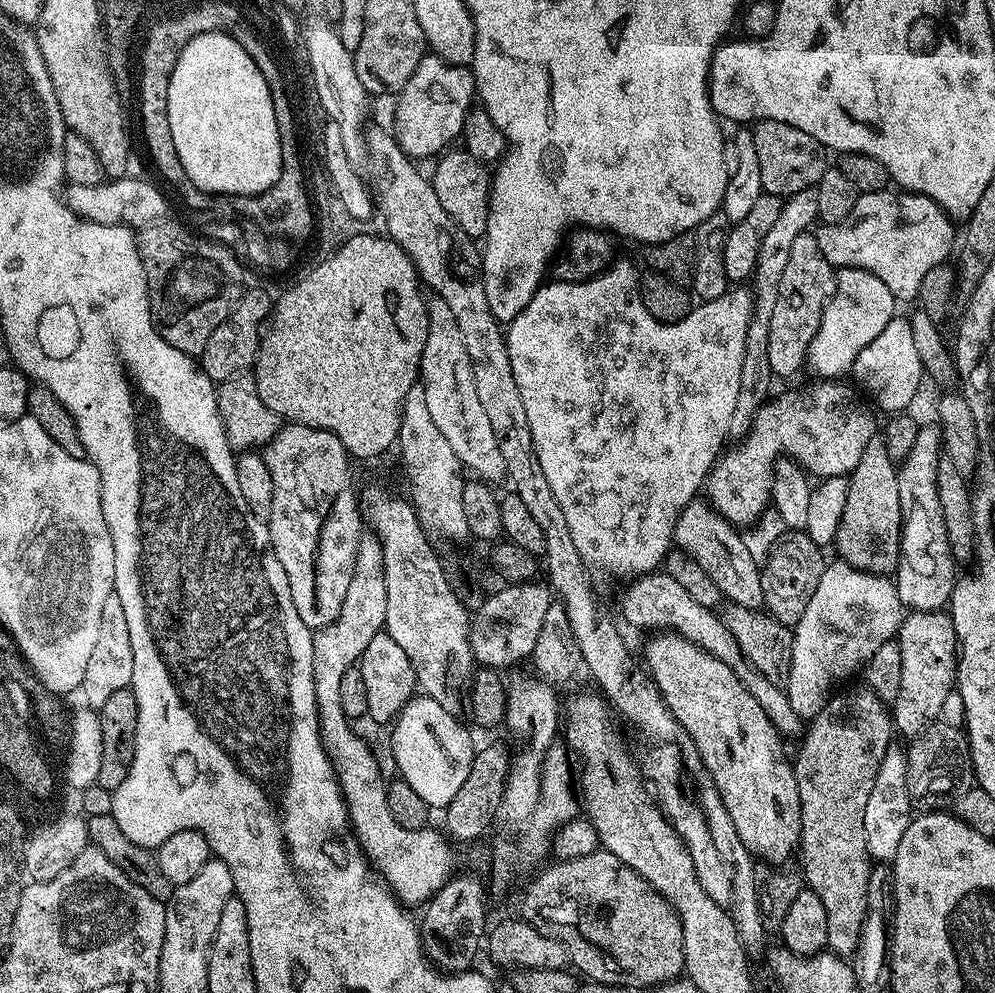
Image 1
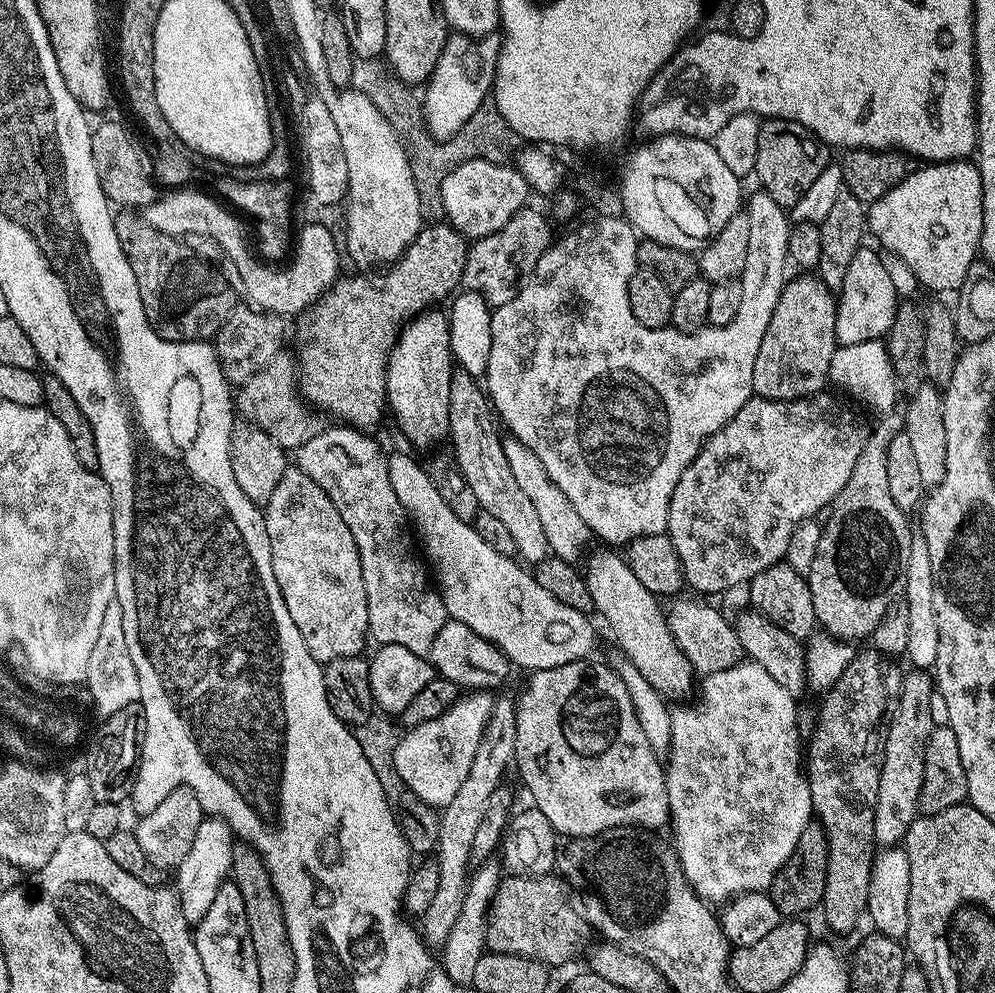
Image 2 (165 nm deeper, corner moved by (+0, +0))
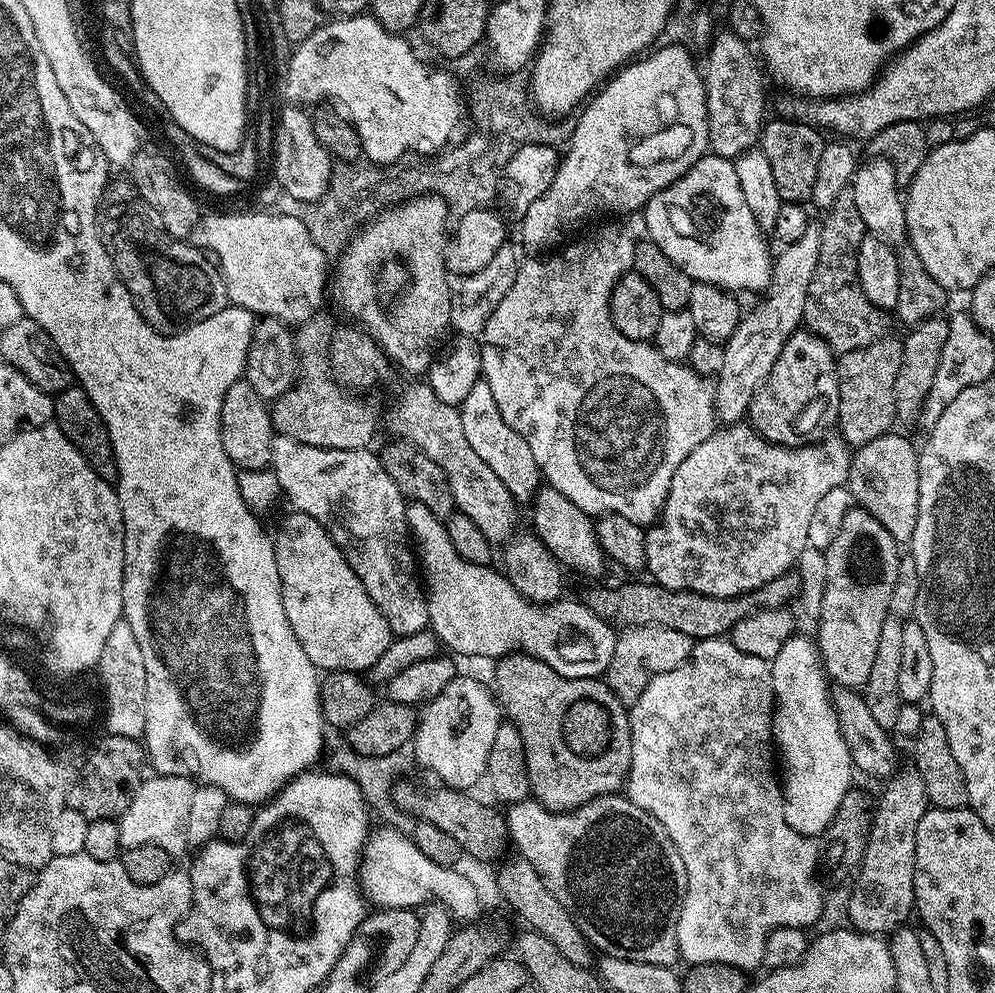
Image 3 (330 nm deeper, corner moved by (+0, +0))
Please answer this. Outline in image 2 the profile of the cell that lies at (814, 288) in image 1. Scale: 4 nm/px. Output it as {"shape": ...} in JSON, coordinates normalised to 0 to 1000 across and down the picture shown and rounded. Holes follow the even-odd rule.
{"shape":[[[804,276],[801,282],[793,281],[788,287],[786,296],[782,300],[782,308],[778,308],[778,320],[774,320],[774,328],[770,328],[770,340],[766,340],[766,348],[762,348],[762,361],[758,361],[758,381],[756,382],[757,396],[771,403],[803,403],[805,399],[817,398],[833,386],[832,374],[834,361],[838,361],[838,352],[842,349],[840,344],[840,308],[842,302],[837,291],[831,290],[820,276]]]}

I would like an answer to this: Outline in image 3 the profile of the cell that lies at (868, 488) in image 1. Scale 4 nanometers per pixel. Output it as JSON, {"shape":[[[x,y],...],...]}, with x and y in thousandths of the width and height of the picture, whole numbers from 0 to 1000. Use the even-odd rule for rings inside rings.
{"shape":[[[856,510],[845,522],[832,552],[827,553],[830,590],[818,644],[824,654],[828,679],[837,690],[866,695],[874,683],[874,675],[878,675],[878,659],[882,659],[886,626],[890,626],[894,618],[894,597],[903,582],[905,552],[882,522],[868,512]]]}

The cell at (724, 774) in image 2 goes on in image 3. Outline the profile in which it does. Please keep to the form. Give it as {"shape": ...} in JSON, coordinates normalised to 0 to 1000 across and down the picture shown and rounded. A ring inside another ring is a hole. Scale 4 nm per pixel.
{"shape":[[[719,640],[713,645],[698,646],[690,667],[677,675],[669,675],[669,679],[658,681],[648,693],[644,693],[643,702],[633,710],[631,726],[635,740],[635,766],[629,787],[629,804],[637,808],[637,812],[661,824],[661,828],[665,828],[669,840],[673,840],[673,848],[681,852],[685,872],[689,872],[685,913],[682,915],[683,923],[680,926],[678,923],[677,926],[683,967],[686,970],[689,969],[688,972],[729,971],[735,975],[743,975],[749,981],[755,980],[755,975],[765,974],[768,971],[772,942],[779,935],[812,937],[828,918],[828,898],[824,895],[823,888],[819,886],[820,874],[822,878],[822,871],[826,866],[822,854],[820,858],[821,847],[815,842],[802,840],[802,836],[798,836],[794,828],[790,828],[786,790],[782,784],[781,774],[778,772],[776,719],[779,707],[775,668],[766,663],[758,663],[758,659],[746,659],[746,655],[742,655],[742,651],[738,651],[735,644]]]}

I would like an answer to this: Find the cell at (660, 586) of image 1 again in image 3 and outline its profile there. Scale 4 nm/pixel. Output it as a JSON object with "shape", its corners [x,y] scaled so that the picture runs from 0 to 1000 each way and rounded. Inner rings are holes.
{"shape":[[[485,382],[476,385],[472,397],[460,409],[464,421],[465,436],[472,445],[473,452],[488,465],[502,484],[506,486],[520,506],[534,505],[541,494],[545,480],[541,465],[537,465],[537,456],[529,449],[529,441],[517,433],[517,429],[509,429],[505,417],[501,414],[501,405],[496,405],[496,397]]]}

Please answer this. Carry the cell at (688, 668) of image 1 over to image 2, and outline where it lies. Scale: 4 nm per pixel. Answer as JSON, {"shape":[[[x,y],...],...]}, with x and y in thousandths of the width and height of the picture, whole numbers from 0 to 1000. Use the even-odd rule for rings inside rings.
{"shape":[[[611,550],[604,551],[604,553],[604,556],[597,557],[592,562],[591,569],[585,572],[585,579],[593,594],[598,619],[603,619],[611,627],[611,632],[615,635],[620,651],[627,656],[624,657],[626,664],[632,665],[641,675],[641,679],[645,679],[645,683],[649,683],[649,687],[653,687],[653,691],[657,691],[659,697],[668,703],[689,700],[695,693],[697,674],[689,663],[689,659],[685,659],[681,647],[677,647],[677,638],[671,629],[669,612],[664,601],[649,594],[649,590],[645,590],[645,586],[641,586],[641,581],[637,579],[637,574],[633,574],[630,563],[624,557],[623,560],[619,557],[622,555]]]}

